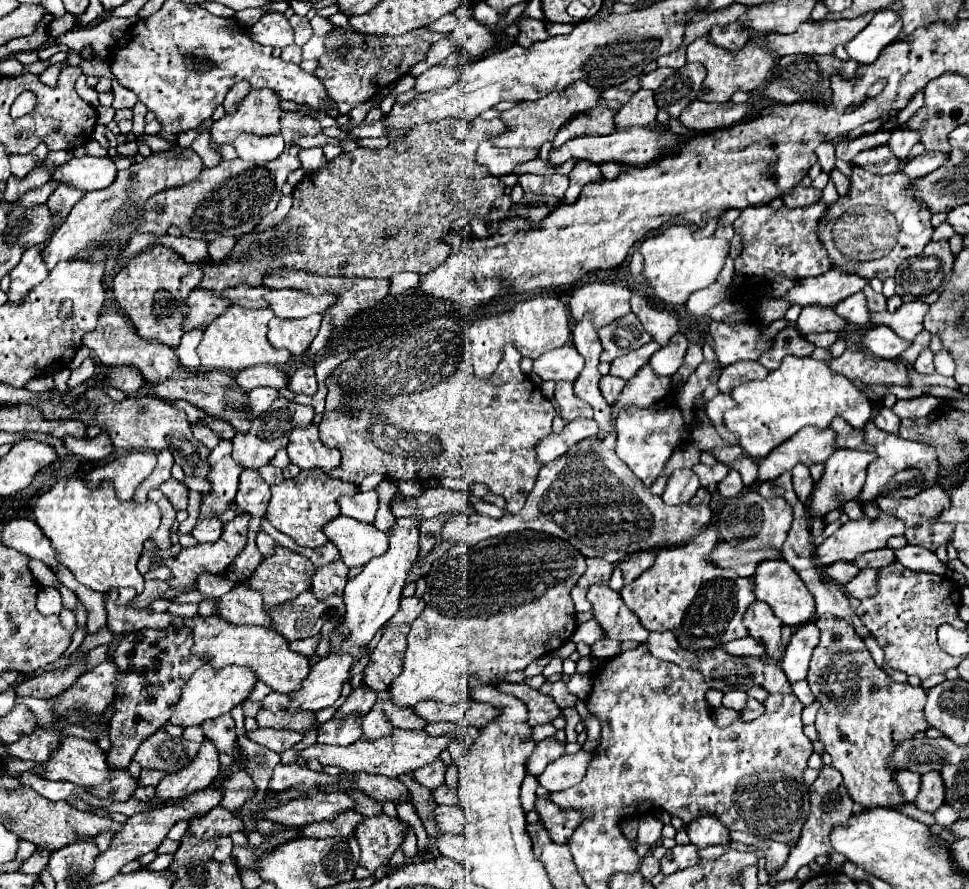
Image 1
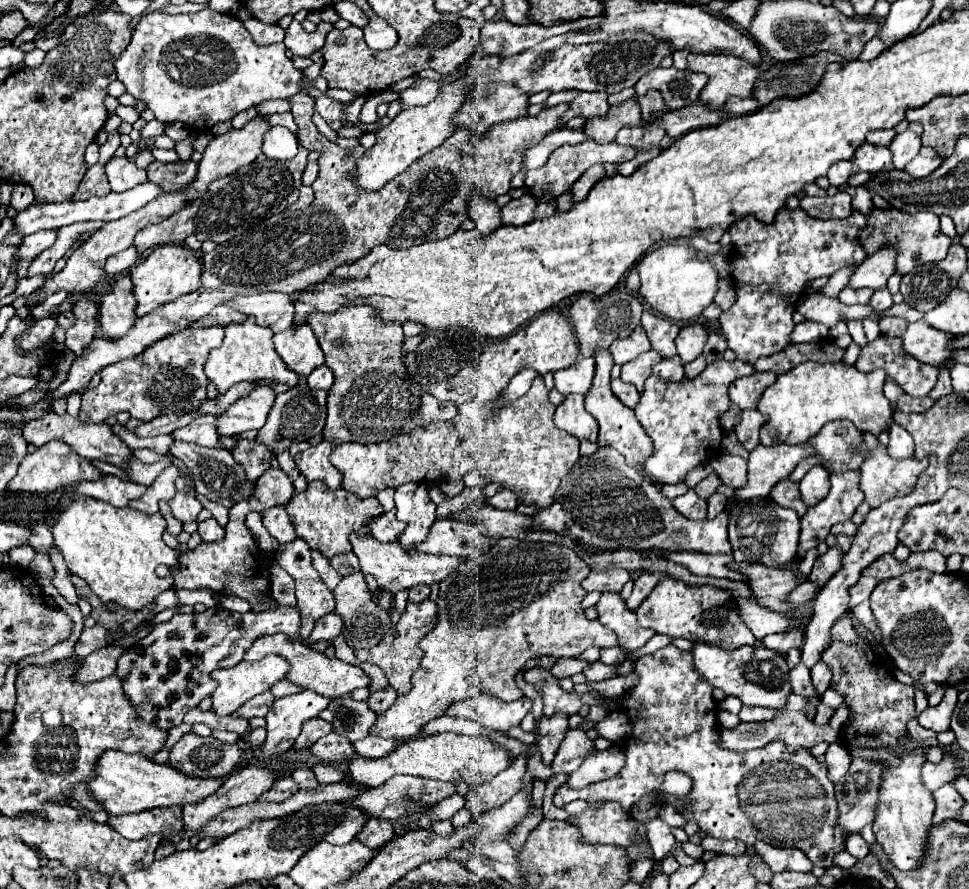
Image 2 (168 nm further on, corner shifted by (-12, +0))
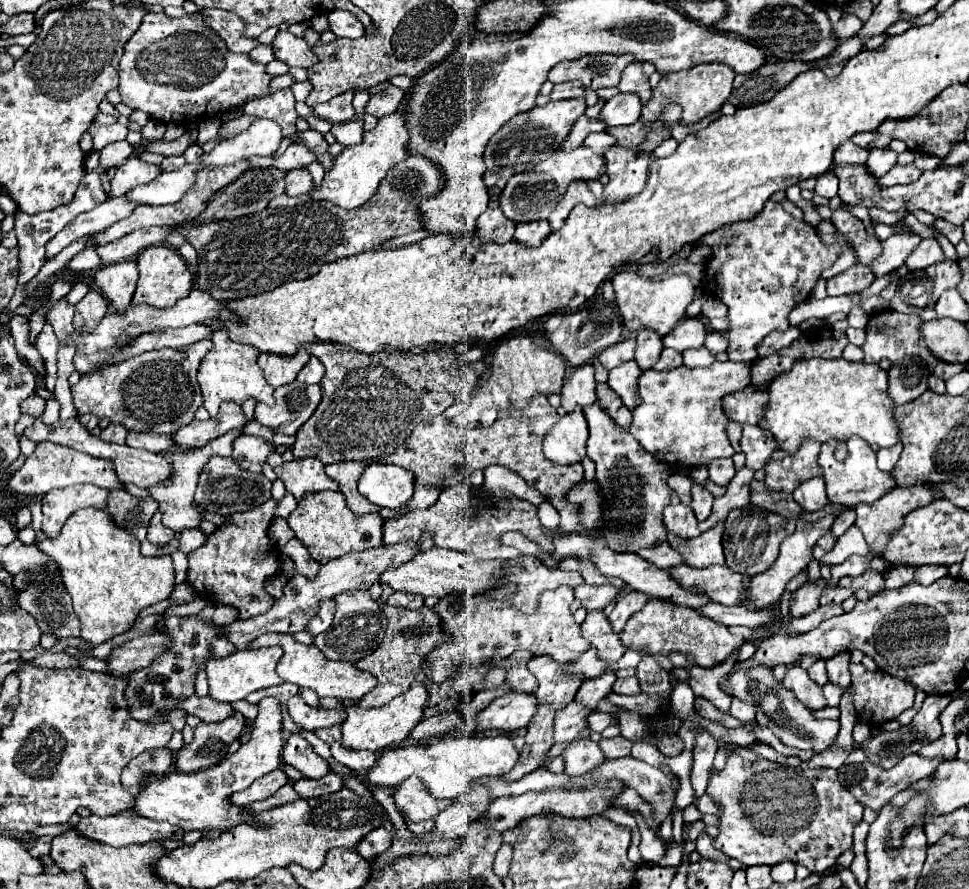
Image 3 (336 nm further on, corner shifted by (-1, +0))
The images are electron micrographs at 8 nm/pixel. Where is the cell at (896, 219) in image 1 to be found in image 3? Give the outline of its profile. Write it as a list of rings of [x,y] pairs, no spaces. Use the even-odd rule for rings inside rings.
[[[923,238],[921,244],[915,248],[915,252],[911,252],[907,258],[905,258],[905,266],[909,270],[919,270],[919,268],[927,268],[939,260],[943,260],[943,250],[941,246],[937,244],[935,238]]]

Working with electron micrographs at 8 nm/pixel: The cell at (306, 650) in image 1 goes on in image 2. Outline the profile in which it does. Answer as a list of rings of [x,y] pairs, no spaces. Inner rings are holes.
[[[330,612],[330,614],[322,616],[322,618],[316,622],[310,640],[314,640],[314,642],[316,642],[316,640],[334,640],[334,638],[340,634],[340,630],[342,630],[342,620],[340,620],[340,616],[338,616],[336,612]]]

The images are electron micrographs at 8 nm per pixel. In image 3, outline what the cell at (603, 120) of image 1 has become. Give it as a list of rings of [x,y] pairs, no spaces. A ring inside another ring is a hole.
[[[617,94],[601,108],[599,122],[603,122],[607,128],[613,126],[627,126],[637,122],[641,116],[641,102],[639,96],[633,94]]]

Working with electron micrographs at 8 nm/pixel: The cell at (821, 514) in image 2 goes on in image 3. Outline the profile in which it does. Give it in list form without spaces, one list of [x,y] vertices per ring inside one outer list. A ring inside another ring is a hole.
[[[825,516],[825,518],[817,520],[817,522],[797,520],[797,530],[795,530],[787,540],[781,542],[781,552],[779,552],[777,564],[773,564],[773,568],[769,568],[769,572],[761,572],[761,574],[757,574],[757,576],[751,578],[749,588],[747,588],[747,600],[749,600],[749,604],[755,606],[755,608],[769,608],[769,606],[773,606],[773,604],[781,598],[781,594],[783,594],[783,590],[785,590],[785,584],[787,584],[793,576],[797,576],[797,574],[809,564],[815,542],[817,542],[823,534],[827,534],[827,532],[831,530],[833,522],[835,522],[835,516]]]

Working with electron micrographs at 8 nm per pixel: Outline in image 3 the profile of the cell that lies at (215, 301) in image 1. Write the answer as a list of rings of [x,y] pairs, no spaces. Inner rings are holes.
[[[205,338],[181,350],[161,348],[143,352],[133,360],[103,368],[101,372],[83,374],[79,384],[71,386],[75,410],[79,416],[95,414],[135,432],[177,432],[195,418],[197,408],[203,404],[197,370],[199,362],[211,348],[211,340]]]

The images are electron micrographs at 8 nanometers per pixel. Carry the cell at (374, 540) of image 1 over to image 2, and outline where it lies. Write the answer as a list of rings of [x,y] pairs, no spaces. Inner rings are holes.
[[[352,536],[352,552],[360,560],[360,568],[364,574],[372,574],[378,584],[386,592],[400,592],[406,588],[414,588],[418,584],[440,584],[448,574],[456,572],[462,562],[468,562],[468,558],[454,558],[454,556],[432,556],[422,552],[408,552],[398,542],[396,544],[380,544],[374,536]]]

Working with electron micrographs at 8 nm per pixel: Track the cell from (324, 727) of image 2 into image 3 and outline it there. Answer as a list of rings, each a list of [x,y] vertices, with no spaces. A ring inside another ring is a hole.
[[[299,696],[289,698],[287,712],[289,712],[291,720],[307,732],[313,732],[317,728],[329,728],[329,726],[345,720],[345,710],[327,710],[327,708],[315,710],[315,708],[309,708]]]

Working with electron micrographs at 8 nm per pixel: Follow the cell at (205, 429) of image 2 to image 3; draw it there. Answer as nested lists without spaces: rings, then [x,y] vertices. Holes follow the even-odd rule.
[[[131,432],[127,444],[133,448],[143,448],[149,452],[163,452],[173,446],[173,434],[155,434],[155,432]]]

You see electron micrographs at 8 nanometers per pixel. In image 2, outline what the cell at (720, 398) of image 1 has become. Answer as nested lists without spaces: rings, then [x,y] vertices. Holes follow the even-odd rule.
[[[750,410],[750,412],[742,412],[738,418],[738,424],[734,428],[738,440],[744,444],[744,448],[748,452],[752,452],[758,444],[760,444],[760,428],[766,422],[766,416],[760,414],[758,410]]]

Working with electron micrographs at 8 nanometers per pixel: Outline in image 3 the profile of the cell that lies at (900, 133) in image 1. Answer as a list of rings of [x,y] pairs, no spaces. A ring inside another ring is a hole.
[[[873,148],[873,150],[869,150],[867,168],[877,178],[887,174],[895,166],[895,162],[897,162],[897,152],[893,152],[889,148]]]

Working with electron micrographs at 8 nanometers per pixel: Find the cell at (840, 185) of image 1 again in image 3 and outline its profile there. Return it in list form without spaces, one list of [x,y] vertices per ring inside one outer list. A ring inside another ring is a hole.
[[[869,208],[869,216],[871,216],[873,224],[897,224],[905,214],[907,214],[907,210],[887,212],[883,208]]]

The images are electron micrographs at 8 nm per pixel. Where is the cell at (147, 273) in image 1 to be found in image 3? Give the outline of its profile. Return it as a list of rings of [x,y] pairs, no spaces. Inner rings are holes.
[[[149,246],[137,256],[137,270],[139,270],[139,280],[137,280],[137,290],[133,294],[131,304],[149,304],[157,308],[173,306],[177,300],[185,298],[191,290],[193,274],[189,272],[185,260],[169,246]]]

